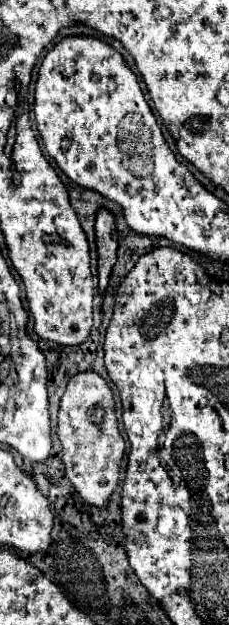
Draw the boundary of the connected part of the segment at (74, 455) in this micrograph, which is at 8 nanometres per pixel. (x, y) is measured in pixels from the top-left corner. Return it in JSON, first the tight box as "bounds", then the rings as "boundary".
{"bounds":[58,369,126,509],"boundary":[[[88,369],[76,373],[66,387],[60,401],[58,413],[58,437],[62,443],[62,461],[70,483],[76,487],[80,497],[98,509],[106,509],[114,489],[118,487],[120,467],[126,453],[124,439],[118,429],[118,419],[114,413],[114,391],[106,379]]]}

